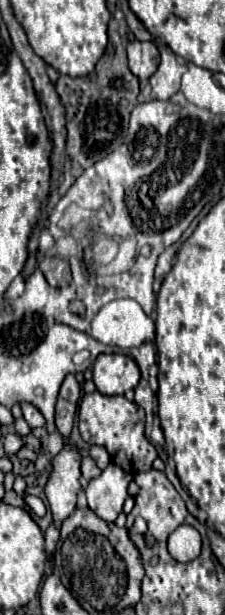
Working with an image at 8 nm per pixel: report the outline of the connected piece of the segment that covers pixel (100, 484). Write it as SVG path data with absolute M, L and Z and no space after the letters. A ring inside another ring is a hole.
M109 464L101 476L93 478L87 488L87 500L89 500L89 508L105 522L115 522L115 518L121 514L123 510L123 502L129 496L127 494L127 486L131 484L133 476L123 472L123 468L119 468L117 464Z

